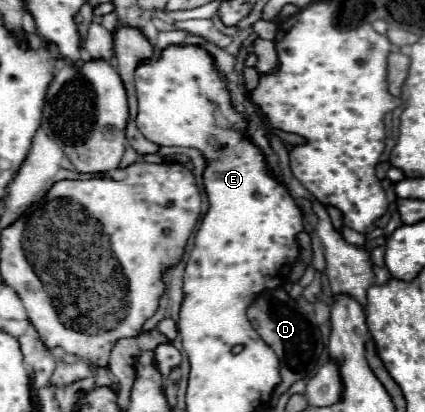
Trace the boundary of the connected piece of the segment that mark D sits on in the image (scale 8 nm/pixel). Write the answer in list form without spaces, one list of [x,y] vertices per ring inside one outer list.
[[[283,288],[265,290],[263,294],[259,294],[255,304],[249,306],[247,316],[253,324],[253,328],[257,330],[257,334],[273,348],[273,352],[277,354],[277,358],[281,362],[281,382],[275,388],[279,394],[287,392],[295,380],[301,380],[315,370],[315,362],[317,362],[315,330],[313,330],[309,318],[305,314],[301,314],[297,302]]]

